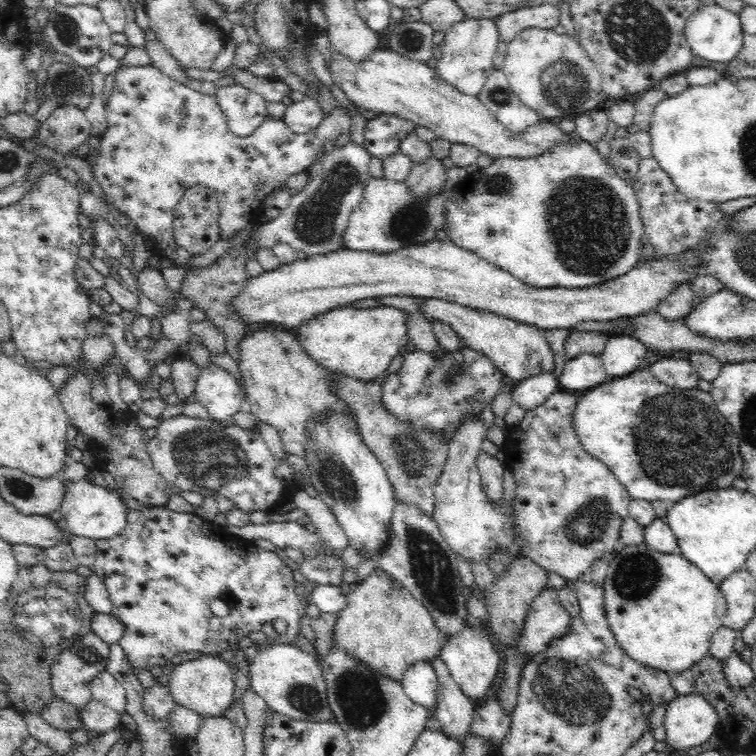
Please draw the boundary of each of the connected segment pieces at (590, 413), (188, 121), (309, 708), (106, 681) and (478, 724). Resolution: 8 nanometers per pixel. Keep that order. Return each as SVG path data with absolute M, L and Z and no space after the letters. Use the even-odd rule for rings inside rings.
M644 369L642 372L632 372L628 376L609 378L609 380L604 381L602 384L588 389L587 392L578 397L573 410L572 421L574 422L574 433L576 433L578 438L578 444L584 448L584 451L590 457L602 462L610 472L614 473L614 476L620 481L622 487L626 489L626 493L628 493L628 497L631 500L644 500L648 503L662 501L674 504L683 500L684 497L695 496L698 493L733 488L732 482L743 473L743 459L739 450L740 442L738 436L735 434L730 421L718 410L717 405L714 404L711 394L697 387L682 390L660 384L650 374L648 369Z
M128 66L116 71L114 94L106 109L107 129L100 139L100 152L96 162L88 161L94 177L100 182L104 193L108 195L111 209L116 214L123 213L132 218L139 232L147 238L155 240L154 254L169 256L176 262L186 263L189 253L184 248L178 248L173 241L172 221L174 208L183 192L195 184L213 188L220 203L219 224L221 238L226 239L250 224L252 216L260 214L264 200L276 190L288 185L290 176L307 172L311 166L314 154L318 152L322 142L330 136L344 132L351 125L350 116L342 110L333 110L330 118L306 134L290 132L282 119L266 117L254 132L248 136L236 136L230 132L224 113L217 105L215 96L194 93L185 85L180 85L166 76L158 67Z
M290 644L264 646L249 665L249 678L252 689L266 701L270 712L294 720L333 720L326 692L326 679L318 661L310 653Z
M100 671L90 681L91 698L114 710L119 715L125 713L126 695L122 684L108 671Z
M488 702L480 710L476 710L473 716L473 722L470 723L469 733L496 740L500 742L502 736L506 736L509 731L510 718L502 712L498 702Z

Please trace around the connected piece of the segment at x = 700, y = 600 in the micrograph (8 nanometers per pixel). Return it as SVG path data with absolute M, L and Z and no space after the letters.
M642 542L622 546L610 562L603 582L603 605L607 627L626 656L640 666L661 670L667 675L690 670L709 654L709 642L721 627L725 600L719 585L708 580L694 564L678 553L660 553Z

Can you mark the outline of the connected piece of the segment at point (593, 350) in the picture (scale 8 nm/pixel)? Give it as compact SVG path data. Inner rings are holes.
M572 328L564 340L565 356L569 360L580 356L582 353L598 355L604 350L609 337L606 332Z

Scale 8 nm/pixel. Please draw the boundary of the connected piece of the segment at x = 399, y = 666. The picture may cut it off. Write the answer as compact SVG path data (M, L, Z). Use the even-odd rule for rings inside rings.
M376 569L346 598L346 608L337 613L332 628L332 642L360 660L371 672L401 682L410 665L440 655L447 638L435 628L428 609L382 569Z

